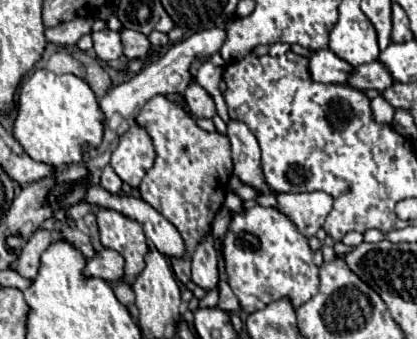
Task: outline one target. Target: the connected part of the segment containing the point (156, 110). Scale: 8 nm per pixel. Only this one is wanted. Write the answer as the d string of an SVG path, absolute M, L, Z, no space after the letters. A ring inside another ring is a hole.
M165 95L151 97L145 103L145 107L139 111L135 123L149 133L149 137L153 141L153 147L155 147L155 155L157 155L155 165L149 169L149 173L145 173L145 177L139 185L139 193L153 209L157 209L161 215L165 215L177 227L177 231L181 233L181 237L185 241L185 255L179 257L179 259L171 257L169 261L171 261L171 267L173 267L177 279L181 283L187 283L191 279L191 255L193 255L195 247L207 237L207 233L211 229L211 223L213 223L213 217L221 209L221 205L225 201L225 195L229 191L229 179L233 175L231 145L229 145L227 135L203 131L195 123L195 119L191 117L185 101L175 103L175 101L167 99Z

